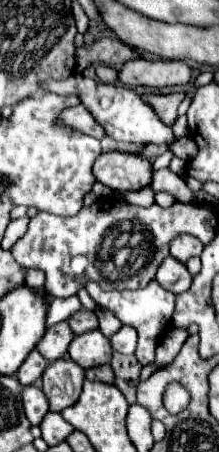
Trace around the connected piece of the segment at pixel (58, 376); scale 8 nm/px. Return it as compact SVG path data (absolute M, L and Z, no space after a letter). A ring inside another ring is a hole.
M57 359L47 365L41 379L43 379L43 393L49 399L51 411L61 411L79 399L85 371L75 361ZM65 373L71 373L71 377L75 377L75 389L71 391L71 395L65 389Z

